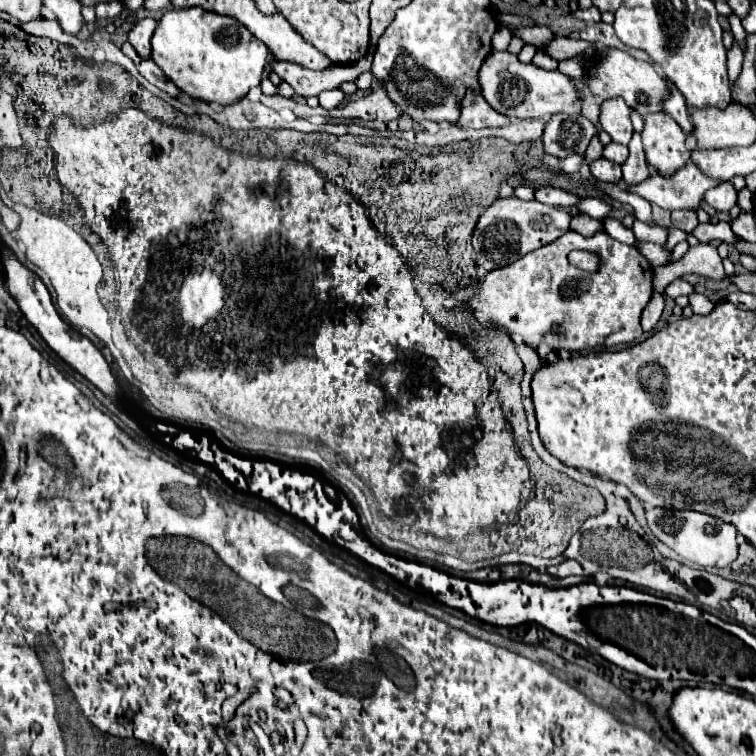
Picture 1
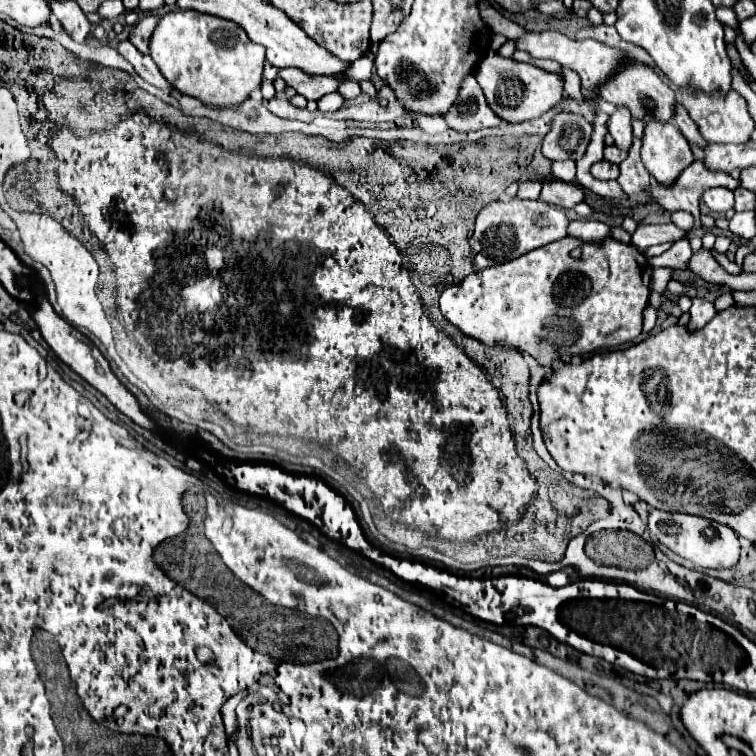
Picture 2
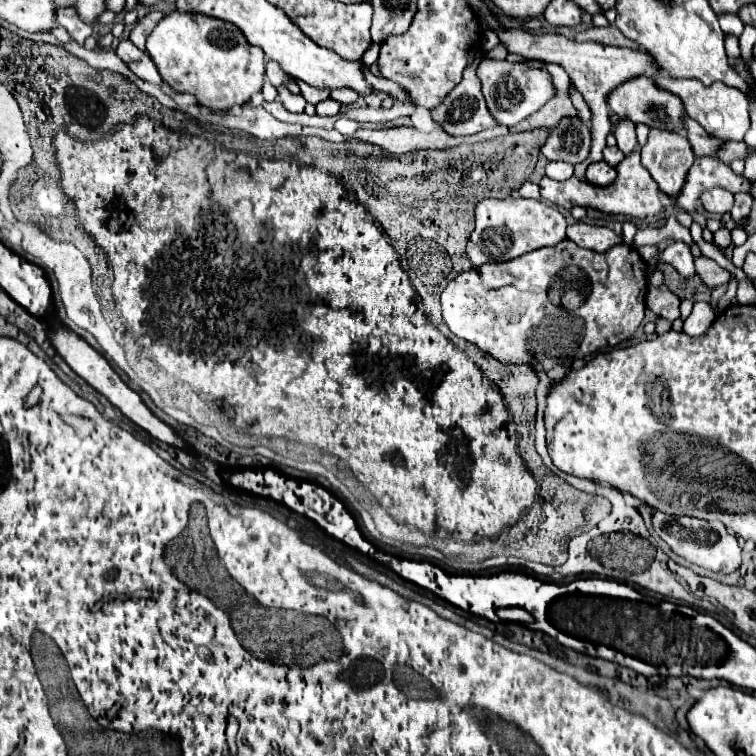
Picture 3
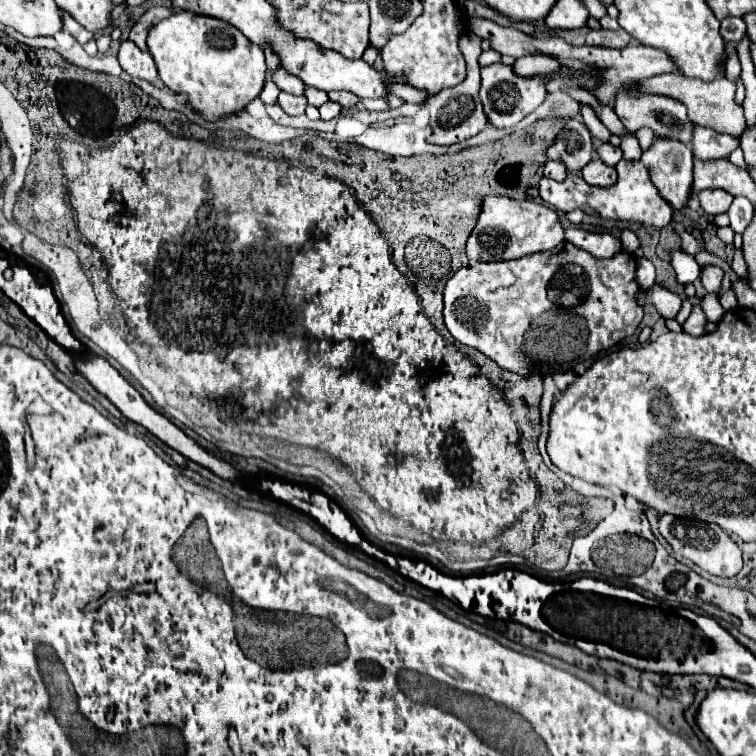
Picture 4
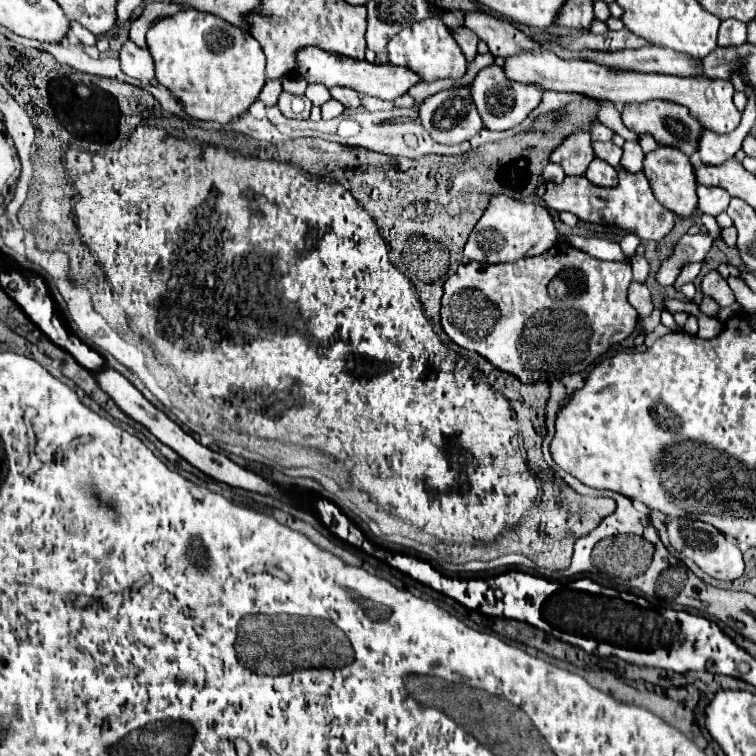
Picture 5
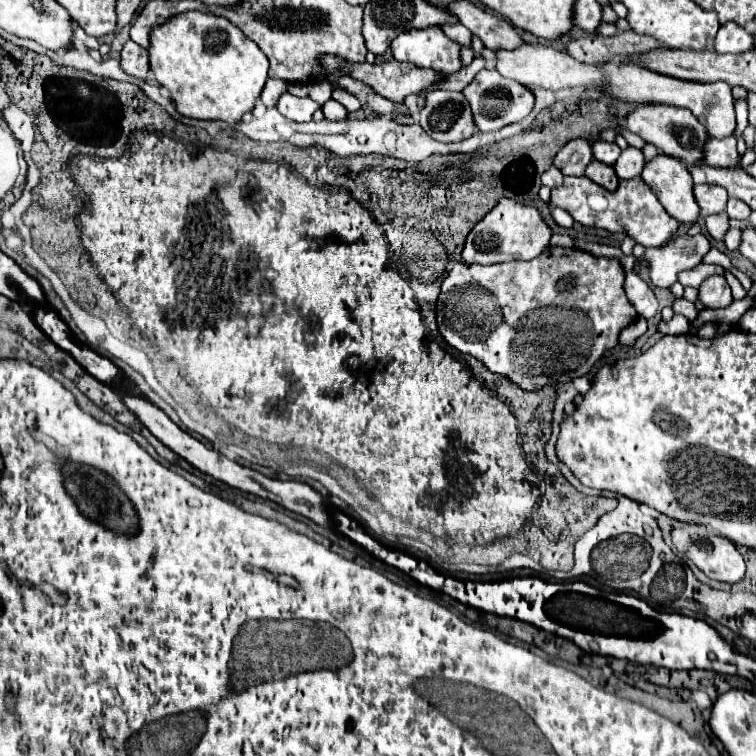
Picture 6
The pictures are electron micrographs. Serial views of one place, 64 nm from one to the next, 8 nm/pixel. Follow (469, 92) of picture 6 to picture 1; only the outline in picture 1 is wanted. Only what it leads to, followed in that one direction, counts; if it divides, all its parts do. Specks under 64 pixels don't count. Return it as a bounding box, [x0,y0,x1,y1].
[480,52,584,118]

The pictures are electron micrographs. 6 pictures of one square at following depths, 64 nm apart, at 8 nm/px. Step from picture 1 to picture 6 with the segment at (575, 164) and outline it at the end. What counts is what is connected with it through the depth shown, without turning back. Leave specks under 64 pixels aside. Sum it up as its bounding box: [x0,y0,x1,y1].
[542,166,562,188]

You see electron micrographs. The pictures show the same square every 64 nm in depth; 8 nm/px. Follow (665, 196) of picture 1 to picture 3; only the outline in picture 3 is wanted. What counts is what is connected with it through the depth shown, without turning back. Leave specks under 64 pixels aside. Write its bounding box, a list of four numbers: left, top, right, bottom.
[670,156,750,212]

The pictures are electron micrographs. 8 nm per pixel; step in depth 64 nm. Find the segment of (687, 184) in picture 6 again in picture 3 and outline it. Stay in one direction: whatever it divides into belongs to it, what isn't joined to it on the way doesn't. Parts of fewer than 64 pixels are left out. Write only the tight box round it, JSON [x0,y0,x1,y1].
[642,128,694,196]

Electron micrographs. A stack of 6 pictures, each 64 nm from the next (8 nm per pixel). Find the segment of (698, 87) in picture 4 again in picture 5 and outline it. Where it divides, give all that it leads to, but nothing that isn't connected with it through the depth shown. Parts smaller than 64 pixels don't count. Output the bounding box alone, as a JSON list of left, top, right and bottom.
[504,50,740,134]

